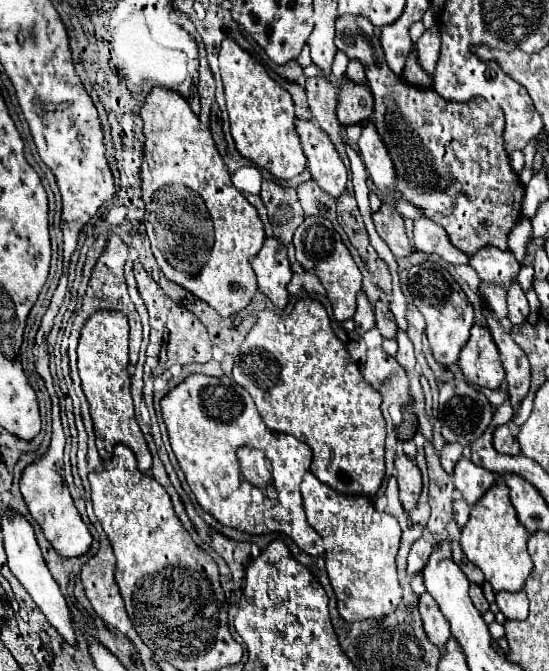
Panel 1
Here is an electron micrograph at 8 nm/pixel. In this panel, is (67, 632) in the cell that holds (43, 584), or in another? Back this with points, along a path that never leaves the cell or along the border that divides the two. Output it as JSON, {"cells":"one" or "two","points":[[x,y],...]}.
{"cells":"one","points":[[52,608]]}

